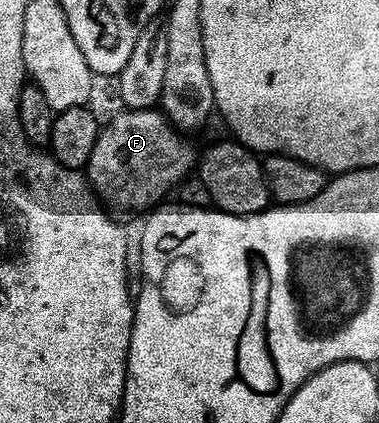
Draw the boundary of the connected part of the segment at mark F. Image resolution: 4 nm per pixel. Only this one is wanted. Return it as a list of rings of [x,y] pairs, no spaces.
[[[122,109],[119,112],[107,123],[105,120],[104,126],[99,130],[92,157],[84,171],[89,186],[99,200],[107,199],[118,211],[145,212],[162,201],[157,199],[164,198],[169,193],[170,186],[174,187],[179,181],[185,180],[195,170],[196,151],[194,155],[193,149],[182,140],[185,138],[178,128],[161,110]]]

